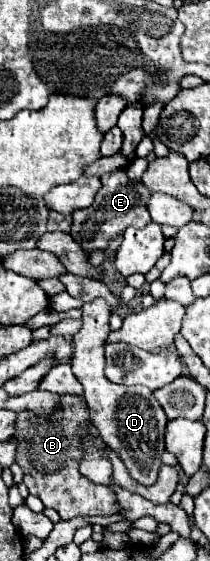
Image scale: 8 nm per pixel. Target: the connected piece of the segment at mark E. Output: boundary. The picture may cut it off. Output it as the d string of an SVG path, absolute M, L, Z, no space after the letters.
M124 170L110 172L102 176L102 190L96 194L96 200L90 208L82 208L72 214L72 238L90 254L96 248L106 248L112 238L122 234L130 224L134 228L144 228L152 218L148 212L150 190L140 180L130 180Z

